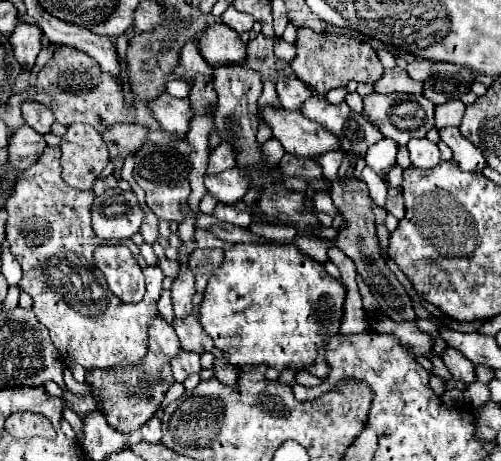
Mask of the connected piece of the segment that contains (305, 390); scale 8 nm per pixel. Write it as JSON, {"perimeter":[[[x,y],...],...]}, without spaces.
{"perimeter":[[[328,378],[320,386],[300,386],[300,384],[294,384],[292,390],[296,392],[296,400],[312,400],[312,398],[322,396],[324,392],[328,392]]]}

